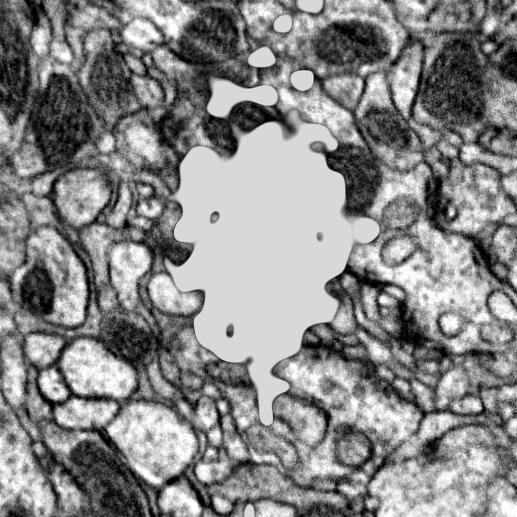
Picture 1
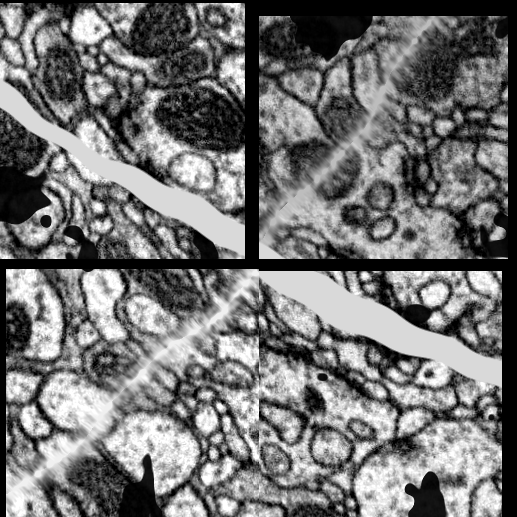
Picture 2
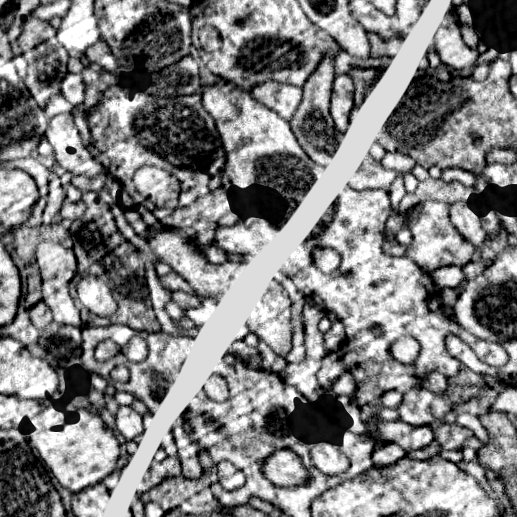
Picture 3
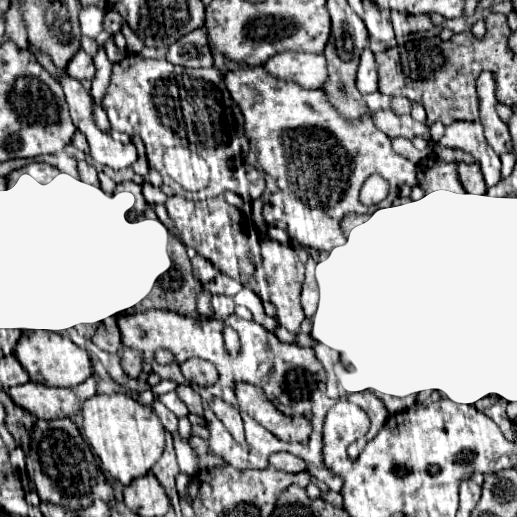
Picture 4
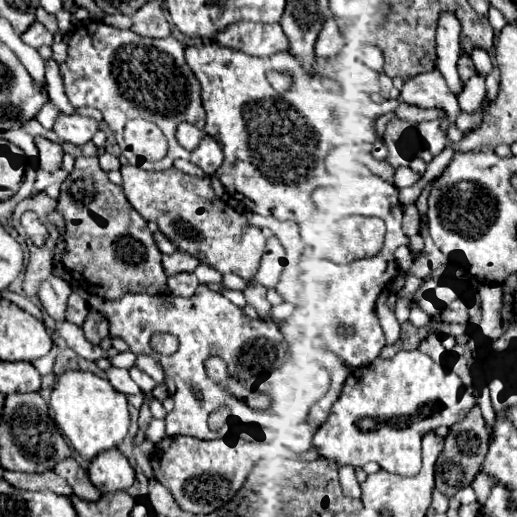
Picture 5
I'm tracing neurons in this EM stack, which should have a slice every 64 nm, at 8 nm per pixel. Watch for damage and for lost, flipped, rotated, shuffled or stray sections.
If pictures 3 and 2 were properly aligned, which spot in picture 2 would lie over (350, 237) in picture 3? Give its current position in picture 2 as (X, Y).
(380, 193)

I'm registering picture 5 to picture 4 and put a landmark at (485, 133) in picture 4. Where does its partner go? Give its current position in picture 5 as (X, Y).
(447, 85)

